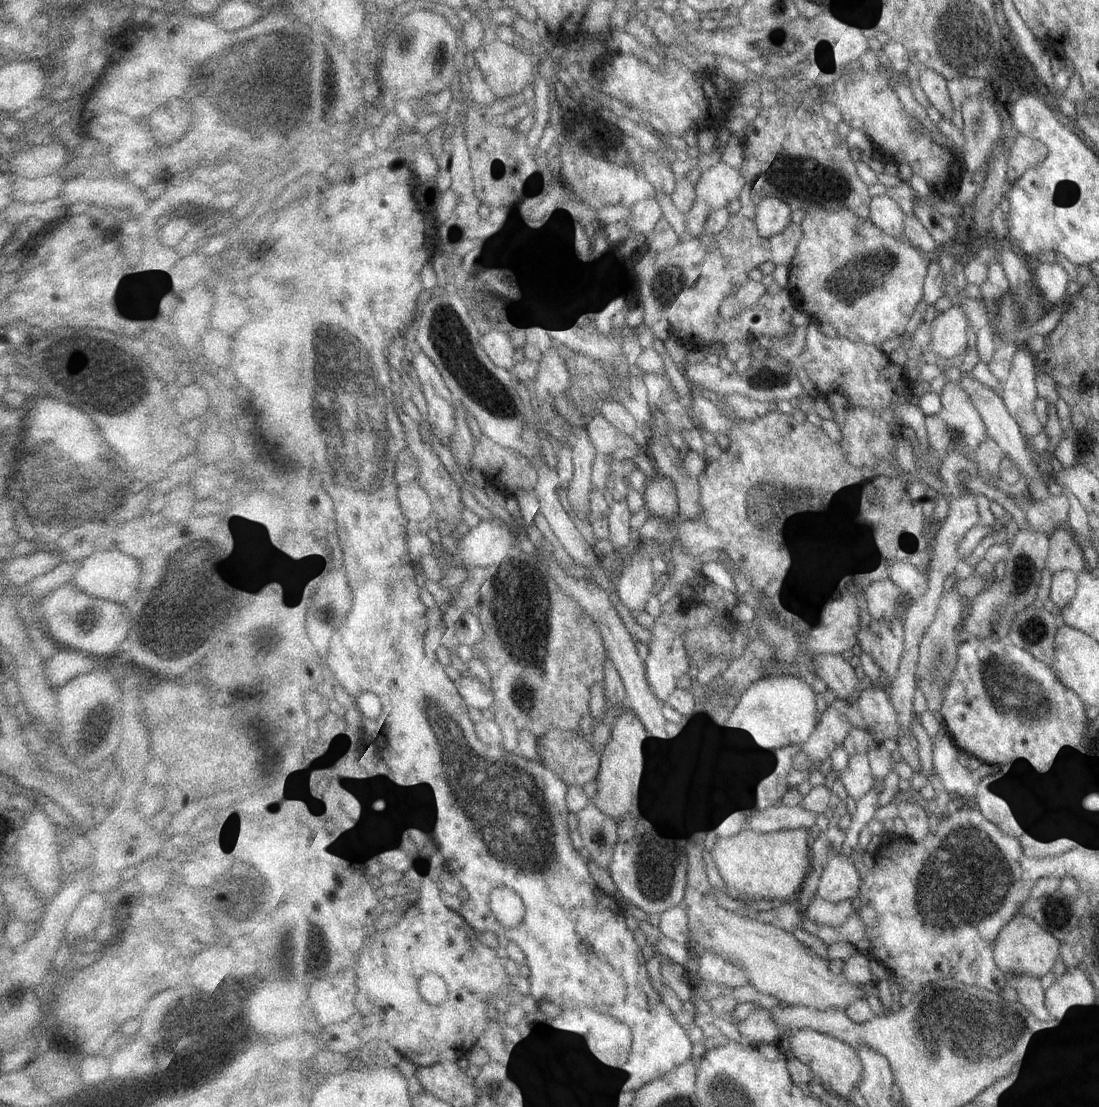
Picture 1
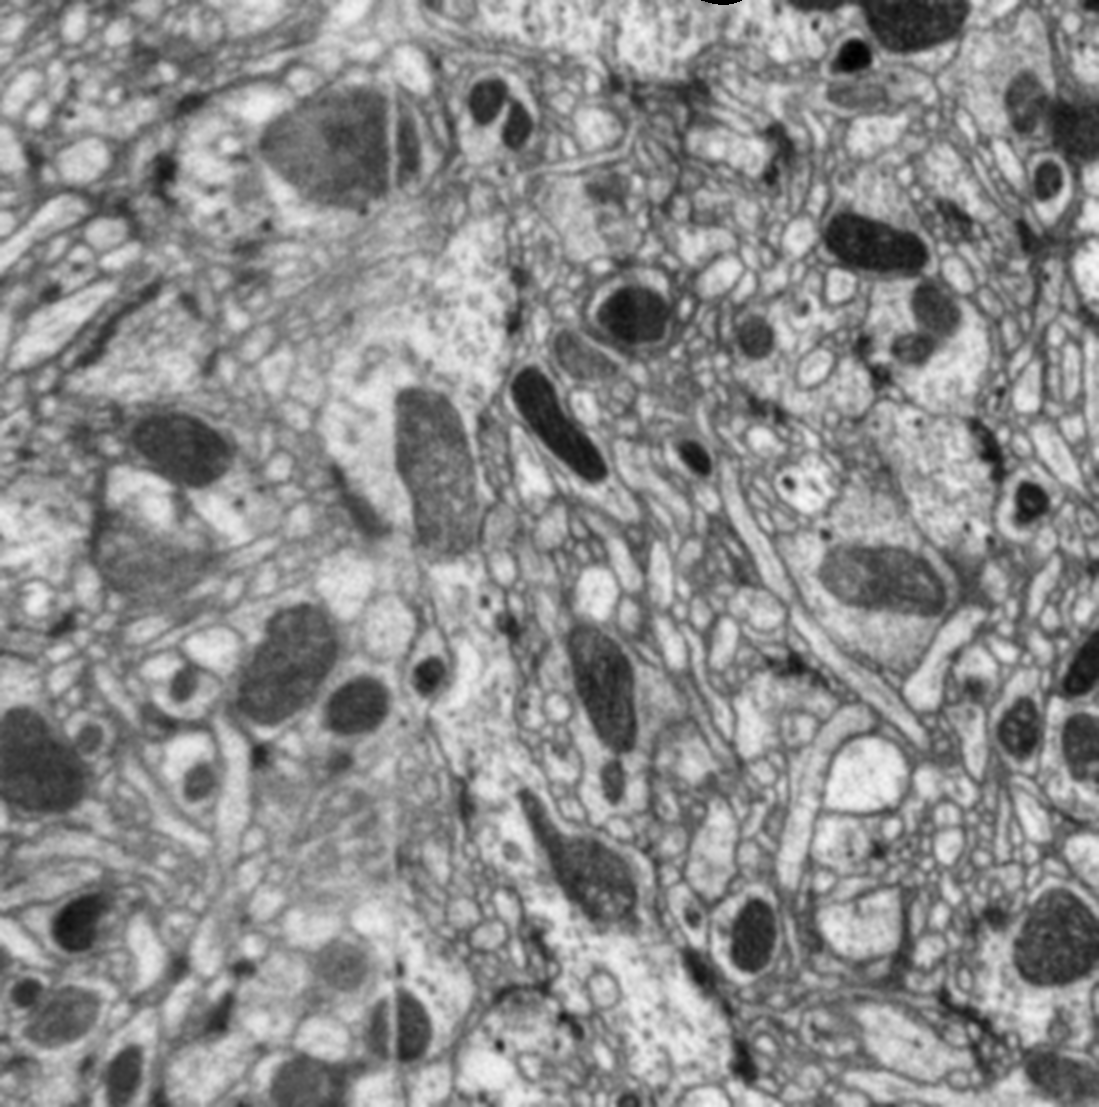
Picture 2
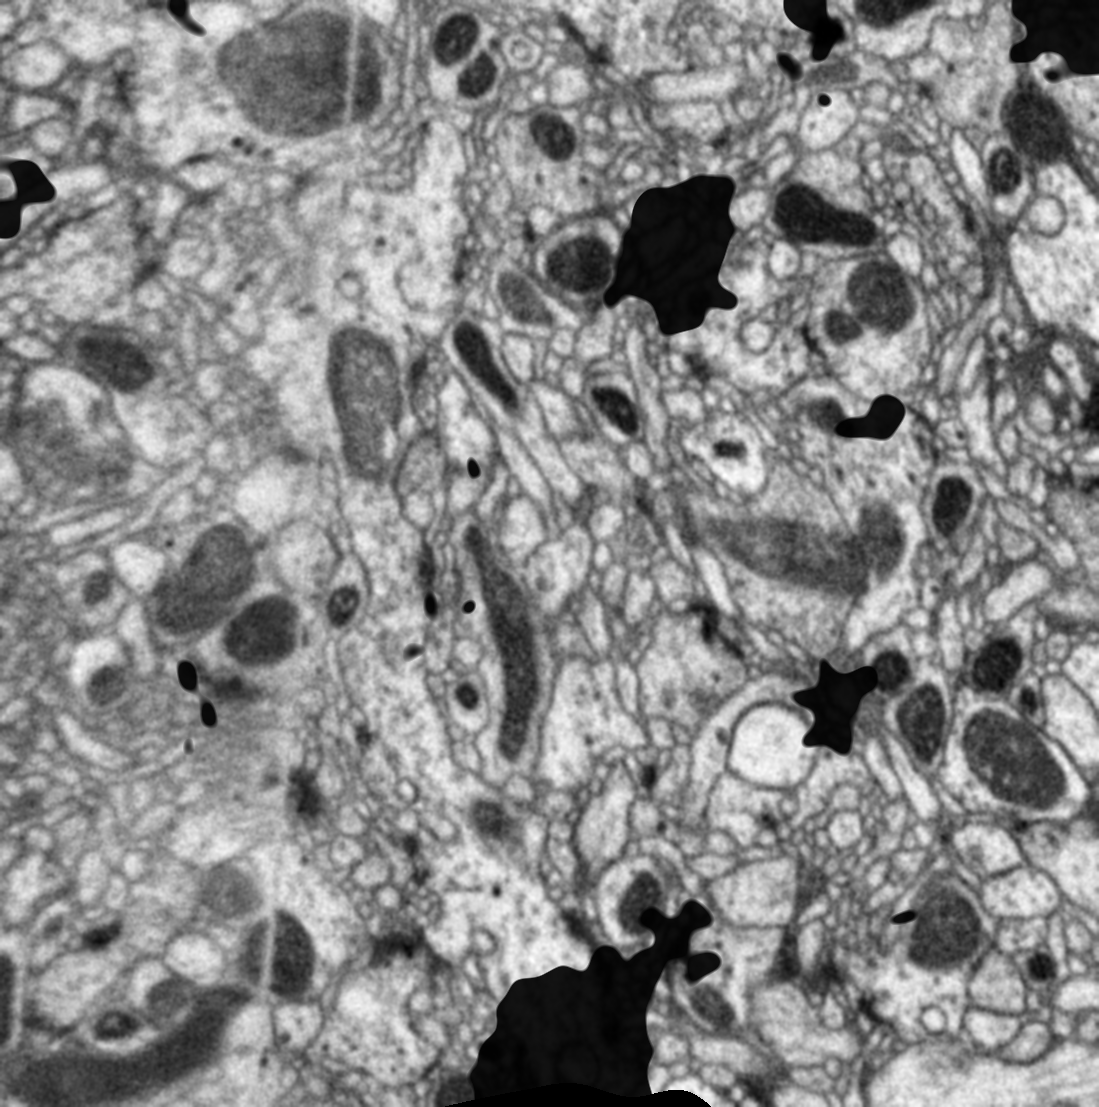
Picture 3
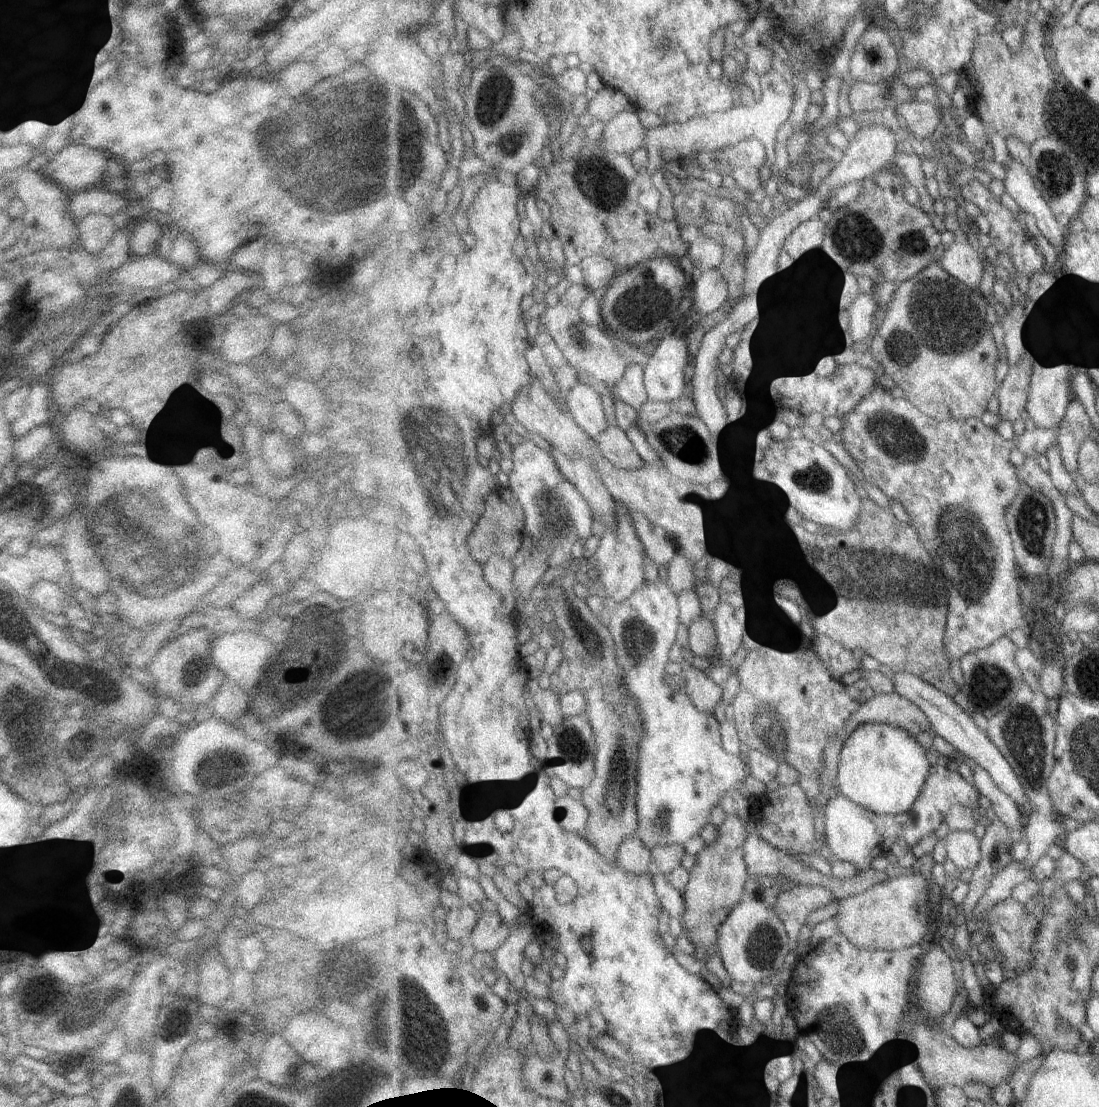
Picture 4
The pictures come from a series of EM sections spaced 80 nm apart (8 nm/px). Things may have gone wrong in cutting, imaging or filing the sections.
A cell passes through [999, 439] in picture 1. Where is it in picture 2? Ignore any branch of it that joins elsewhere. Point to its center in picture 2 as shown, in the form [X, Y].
[1050, 445]

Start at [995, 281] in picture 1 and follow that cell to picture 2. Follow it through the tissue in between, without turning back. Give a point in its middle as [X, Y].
[1072, 355]

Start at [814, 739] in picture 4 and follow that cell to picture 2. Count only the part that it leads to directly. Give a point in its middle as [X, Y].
[776, 687]

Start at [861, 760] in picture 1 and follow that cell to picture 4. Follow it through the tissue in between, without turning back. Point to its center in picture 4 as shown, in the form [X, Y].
[963, 848]

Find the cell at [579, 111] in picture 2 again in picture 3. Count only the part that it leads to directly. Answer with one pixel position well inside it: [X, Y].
[568, 85]

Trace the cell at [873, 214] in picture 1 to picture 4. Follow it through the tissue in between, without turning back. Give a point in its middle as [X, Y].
[961, 260]

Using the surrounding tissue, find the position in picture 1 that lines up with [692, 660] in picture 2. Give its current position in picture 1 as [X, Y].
[612, 588]

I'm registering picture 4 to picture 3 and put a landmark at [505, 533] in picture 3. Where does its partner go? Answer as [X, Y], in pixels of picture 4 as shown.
[589, 585]

